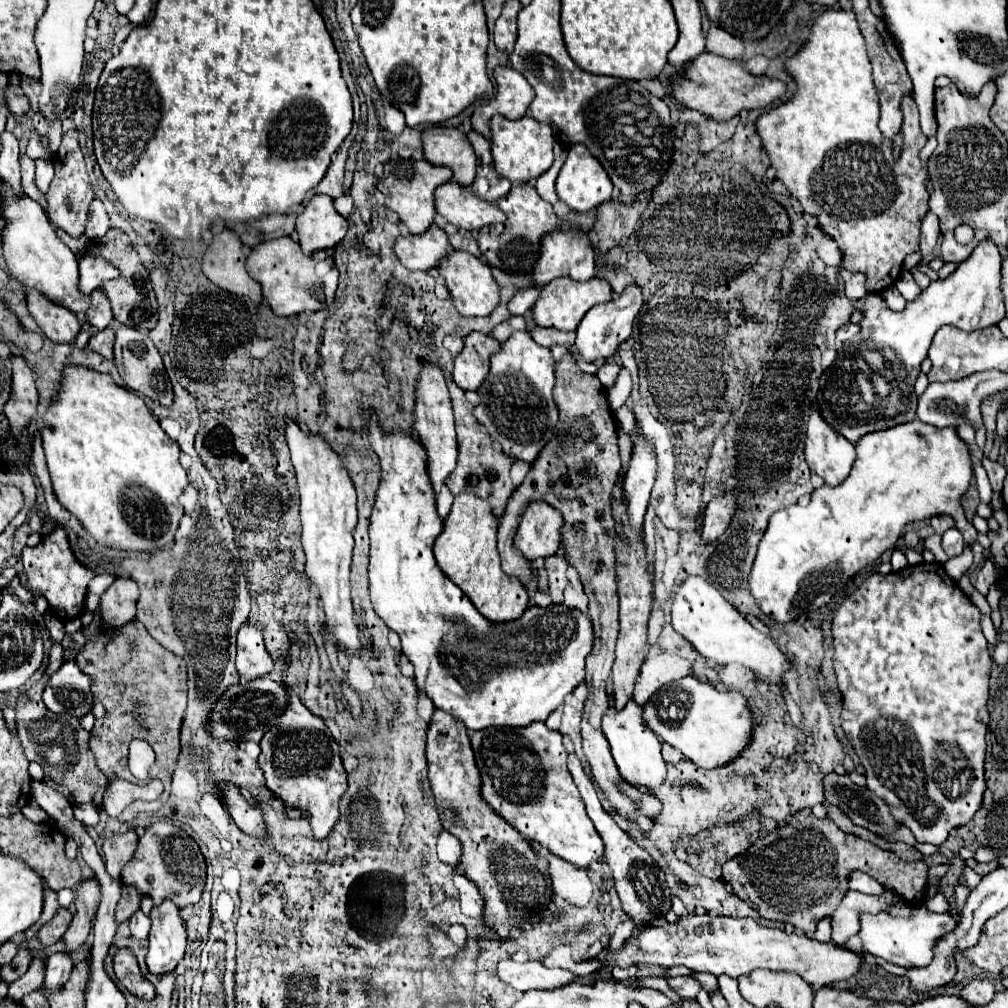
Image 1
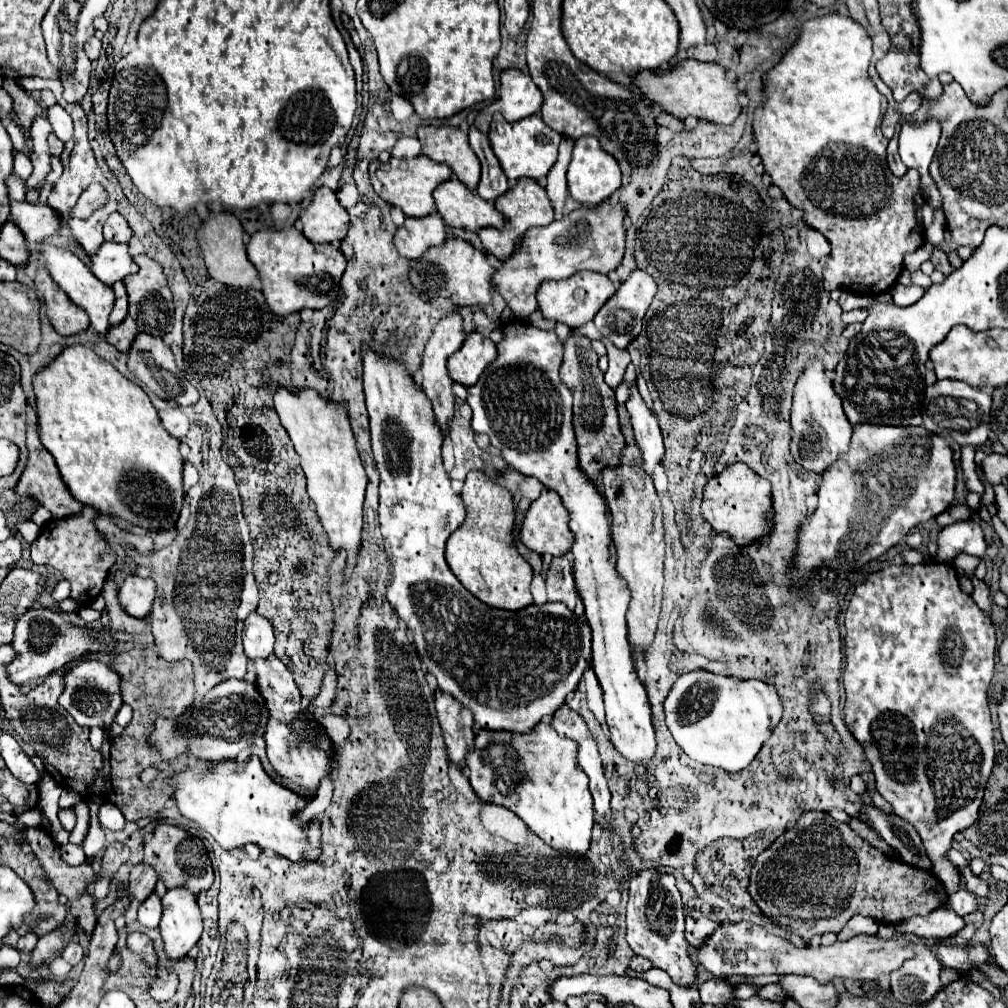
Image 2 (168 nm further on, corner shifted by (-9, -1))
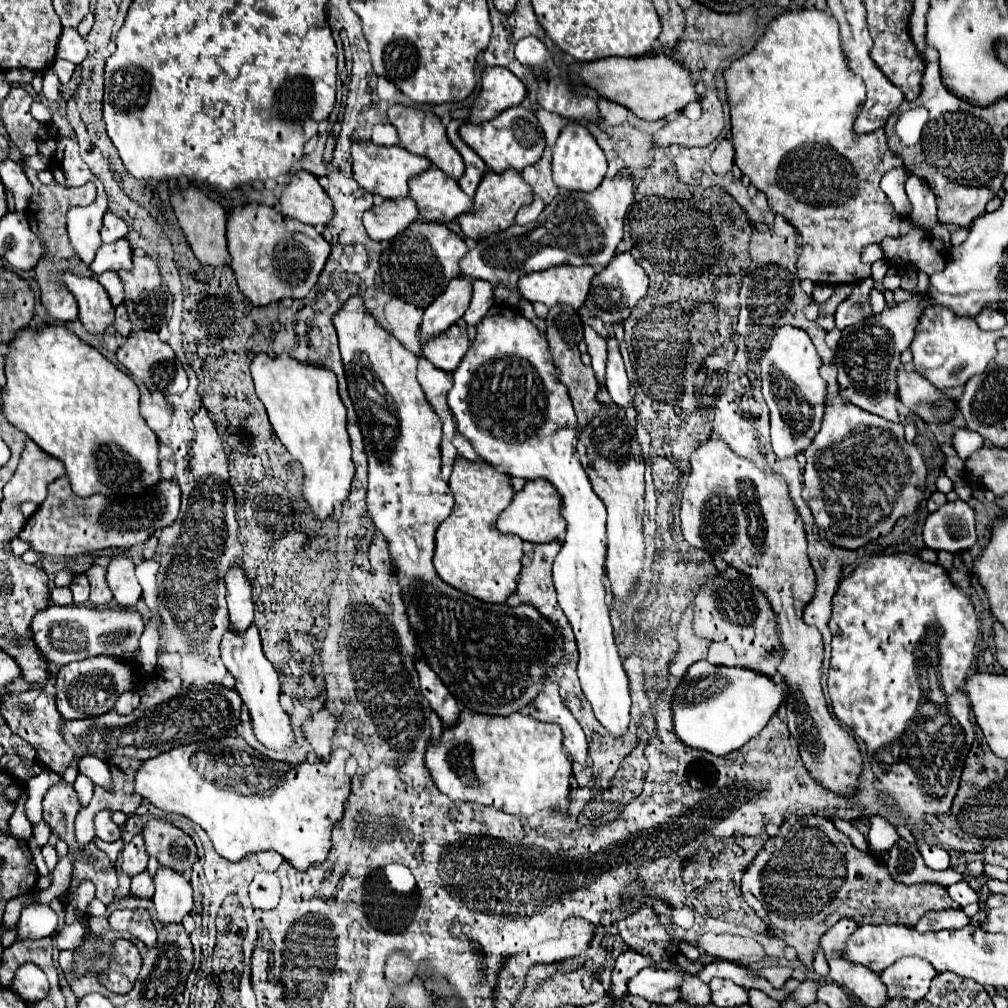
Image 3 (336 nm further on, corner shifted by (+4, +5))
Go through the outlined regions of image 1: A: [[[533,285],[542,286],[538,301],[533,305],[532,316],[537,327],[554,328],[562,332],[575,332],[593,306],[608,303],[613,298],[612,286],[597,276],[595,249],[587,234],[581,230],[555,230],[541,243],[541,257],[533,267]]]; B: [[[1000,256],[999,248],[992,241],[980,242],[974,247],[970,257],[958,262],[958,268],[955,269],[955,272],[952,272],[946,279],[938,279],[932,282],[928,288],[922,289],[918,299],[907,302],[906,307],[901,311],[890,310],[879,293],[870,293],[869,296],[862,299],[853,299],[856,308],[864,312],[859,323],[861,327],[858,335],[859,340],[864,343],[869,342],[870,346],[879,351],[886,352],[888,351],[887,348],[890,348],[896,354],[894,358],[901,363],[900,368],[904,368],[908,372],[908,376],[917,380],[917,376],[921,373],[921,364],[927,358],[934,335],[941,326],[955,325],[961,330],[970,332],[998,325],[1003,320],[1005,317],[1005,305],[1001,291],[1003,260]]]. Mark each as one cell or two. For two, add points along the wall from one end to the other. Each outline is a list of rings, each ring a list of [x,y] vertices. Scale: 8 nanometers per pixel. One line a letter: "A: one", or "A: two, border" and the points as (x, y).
A: two, border (596, 275), (583, 281), (577, 281), (567, 276), (557, 277), (542, 286)
B: one

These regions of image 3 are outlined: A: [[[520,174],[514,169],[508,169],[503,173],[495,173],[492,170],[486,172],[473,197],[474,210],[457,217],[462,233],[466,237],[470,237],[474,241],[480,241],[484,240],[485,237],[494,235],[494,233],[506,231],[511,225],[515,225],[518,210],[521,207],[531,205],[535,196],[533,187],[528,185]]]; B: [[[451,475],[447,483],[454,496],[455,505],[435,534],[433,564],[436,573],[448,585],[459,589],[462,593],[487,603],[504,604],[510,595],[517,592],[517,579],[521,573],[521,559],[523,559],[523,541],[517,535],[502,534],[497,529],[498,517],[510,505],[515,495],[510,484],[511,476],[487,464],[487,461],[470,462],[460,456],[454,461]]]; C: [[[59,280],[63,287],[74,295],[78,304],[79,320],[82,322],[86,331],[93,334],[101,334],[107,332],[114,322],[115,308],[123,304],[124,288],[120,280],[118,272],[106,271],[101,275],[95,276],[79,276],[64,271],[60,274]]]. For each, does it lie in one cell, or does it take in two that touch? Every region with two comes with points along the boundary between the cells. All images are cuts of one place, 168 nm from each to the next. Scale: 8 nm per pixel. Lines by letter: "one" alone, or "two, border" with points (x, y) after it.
A: one
B: one
C: two, border (96, 277), (96, 280), (115, 307)

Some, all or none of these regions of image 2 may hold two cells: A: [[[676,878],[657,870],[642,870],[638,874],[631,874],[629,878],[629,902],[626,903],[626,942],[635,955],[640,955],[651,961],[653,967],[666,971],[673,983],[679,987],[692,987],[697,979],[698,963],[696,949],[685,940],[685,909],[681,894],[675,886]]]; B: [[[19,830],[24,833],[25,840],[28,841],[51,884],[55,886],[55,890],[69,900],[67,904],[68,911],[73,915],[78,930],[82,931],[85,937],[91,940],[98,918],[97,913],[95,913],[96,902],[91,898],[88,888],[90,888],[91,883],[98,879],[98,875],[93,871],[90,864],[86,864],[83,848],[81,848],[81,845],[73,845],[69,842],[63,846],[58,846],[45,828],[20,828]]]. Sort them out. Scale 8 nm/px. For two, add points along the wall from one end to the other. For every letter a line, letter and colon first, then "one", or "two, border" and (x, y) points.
A: one
B: two, border (59, 846), (60, 858), (64, 862), (72, 865), (85, 864)

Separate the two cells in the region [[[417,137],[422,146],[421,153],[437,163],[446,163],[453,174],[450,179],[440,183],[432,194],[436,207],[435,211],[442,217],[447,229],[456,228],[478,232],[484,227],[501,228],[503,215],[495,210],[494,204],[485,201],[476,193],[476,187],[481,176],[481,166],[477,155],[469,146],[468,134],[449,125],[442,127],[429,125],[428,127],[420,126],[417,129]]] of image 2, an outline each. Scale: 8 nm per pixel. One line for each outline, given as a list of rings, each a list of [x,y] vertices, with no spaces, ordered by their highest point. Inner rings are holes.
[[[443,125],[420,126],[417,137],[421,143],[421,153],[437,163],[446,163],[456,179],[467,188],[476,190],[481,176],[481,166],[477,155],[468,142],[468,134],[457,127]]]
[[[456,176],[440,183],[433,191],[436,212],[447,229],[478,232],[484,227],[501,228],[503,215],[492,203],[485,201],[476,190],[467,188]]]

